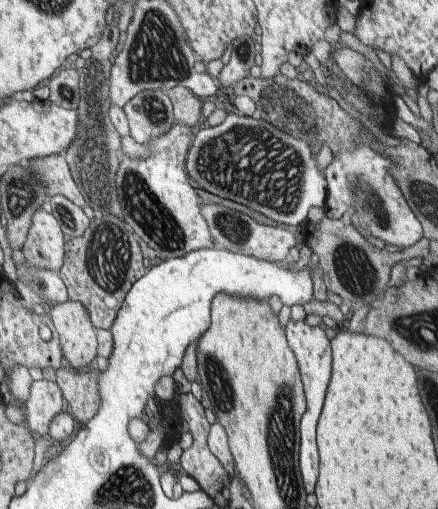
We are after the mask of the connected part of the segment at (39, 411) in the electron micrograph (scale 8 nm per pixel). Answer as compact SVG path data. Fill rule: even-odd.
M47 379L34 380L30 395L25 401L25 424L36 438L46 437L52 419L64 409L64 394L57 382Z

